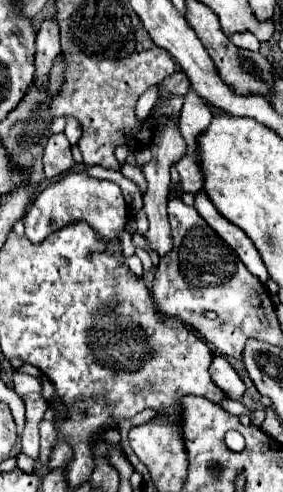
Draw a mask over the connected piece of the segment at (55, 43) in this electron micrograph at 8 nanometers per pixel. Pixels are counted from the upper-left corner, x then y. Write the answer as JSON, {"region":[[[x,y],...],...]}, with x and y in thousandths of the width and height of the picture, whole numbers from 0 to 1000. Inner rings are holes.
{"region":[[[166,33],[145,41],[145,53],[131,65],[131,110],[124,110],[124,163],[145,179],[166,175],[173,138],[208,106],[216,106],[216,93],[208,93],[201,41],[194,33]]]}

